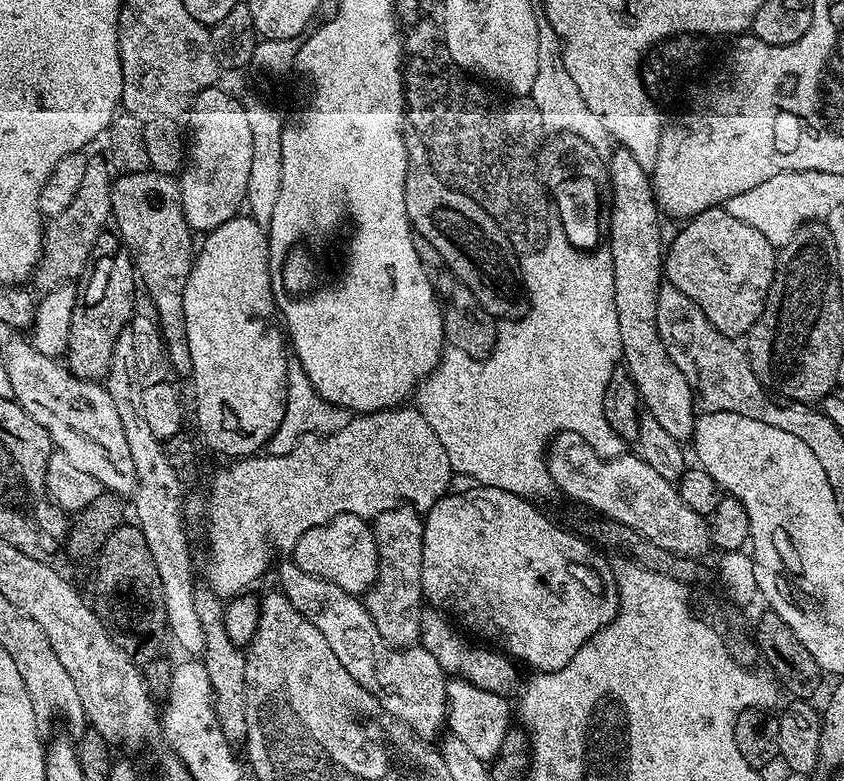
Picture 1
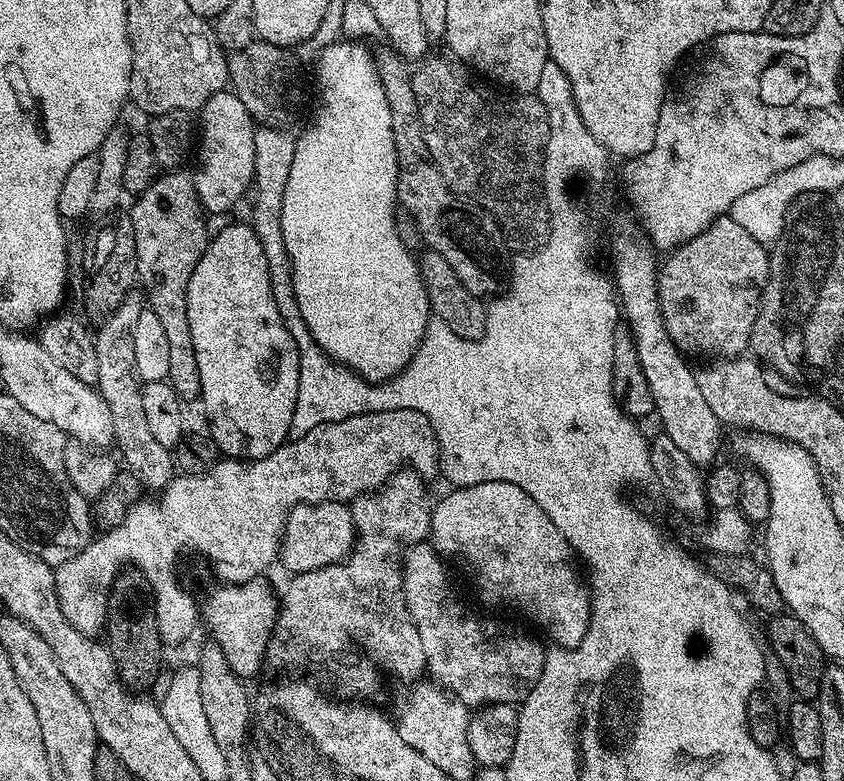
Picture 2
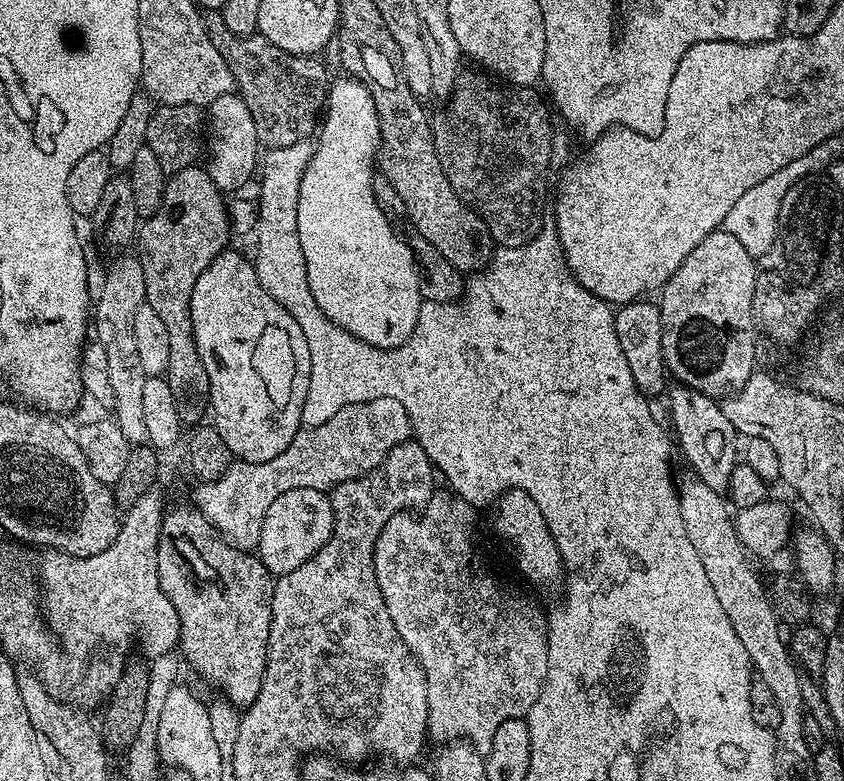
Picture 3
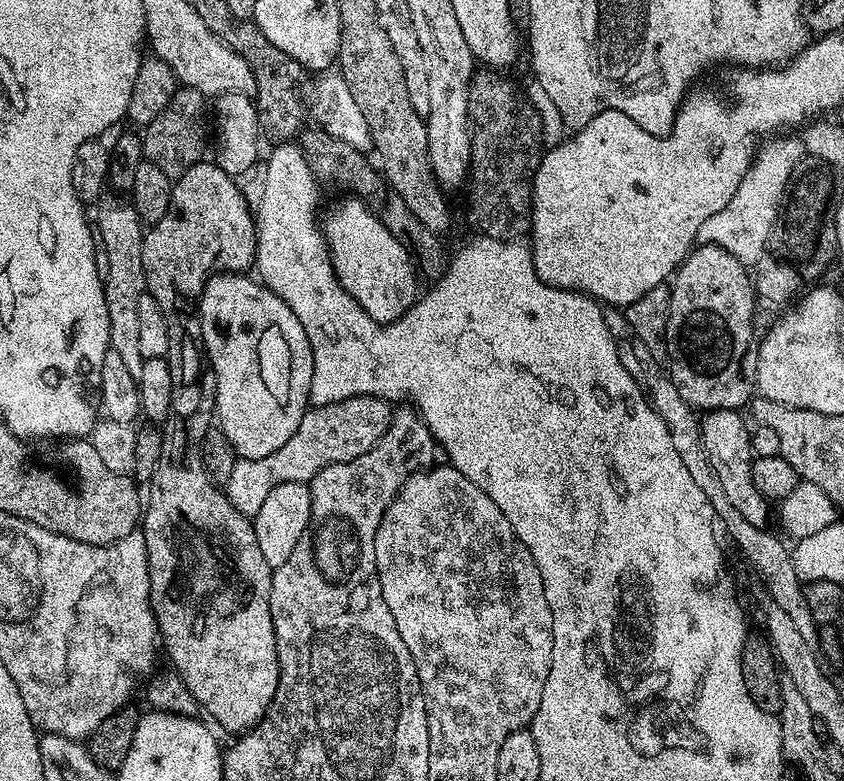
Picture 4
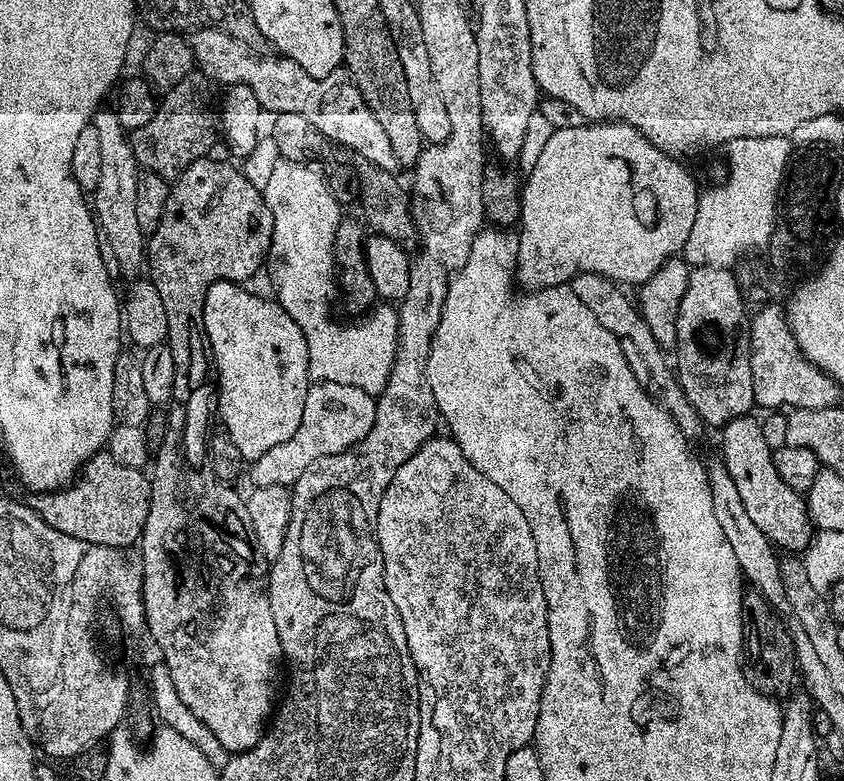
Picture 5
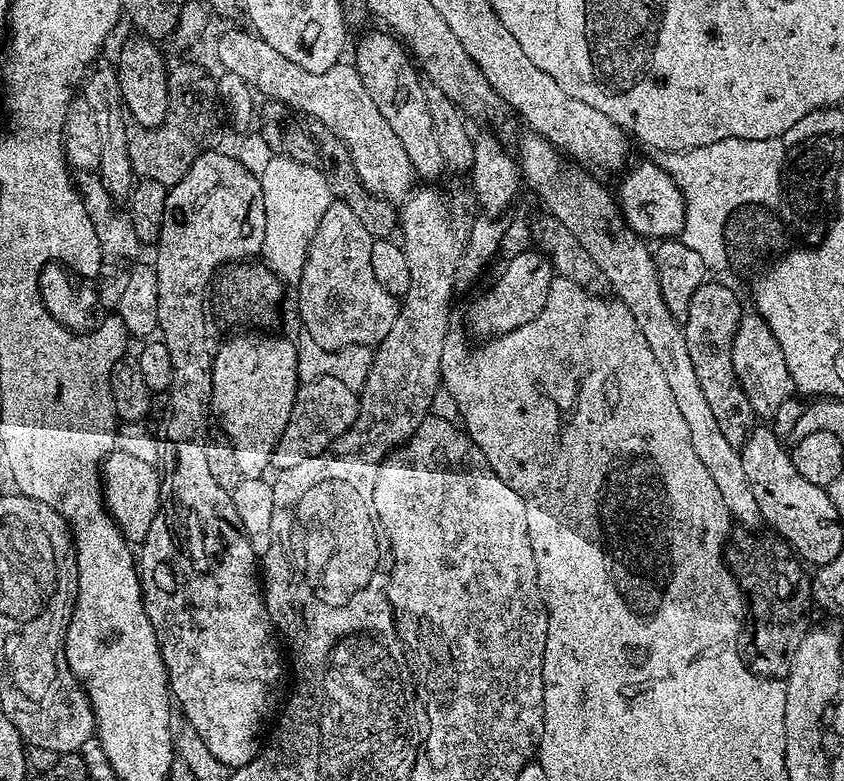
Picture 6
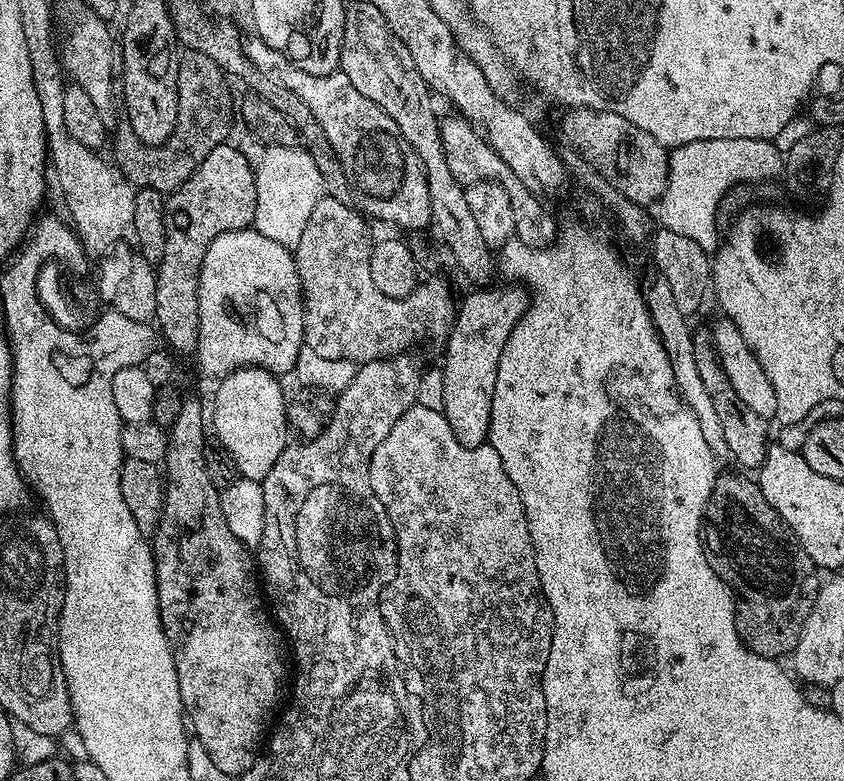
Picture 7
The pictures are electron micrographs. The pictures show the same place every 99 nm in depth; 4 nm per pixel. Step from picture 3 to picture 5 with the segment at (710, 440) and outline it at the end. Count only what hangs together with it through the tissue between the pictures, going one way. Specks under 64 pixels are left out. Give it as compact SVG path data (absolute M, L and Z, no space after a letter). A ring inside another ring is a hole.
M755 415L739 416L734 418L728 424L723 425L720 436L719 459L724 461L726 470L730 478L734 478L734 486L738 488L738 495L742 498L743 505L746 506L750 519L766 534L766 538L772 541L777 549L783 550L788 554L800 554L805 551L811 541L814 539L814 525L812 519L808 516L808 506L805 497L801 493L794 491L782 478L778 478L778 470L774 470L772 454L774 449L766 446L766 440L762 438L760 429L760 420Z

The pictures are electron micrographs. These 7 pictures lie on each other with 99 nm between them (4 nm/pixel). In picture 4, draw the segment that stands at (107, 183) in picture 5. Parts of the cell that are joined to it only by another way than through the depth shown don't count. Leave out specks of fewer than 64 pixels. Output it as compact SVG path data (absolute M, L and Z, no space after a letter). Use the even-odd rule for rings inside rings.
M105 195L99 201L96 210L94 228L98 233L98 244L102 254L110 262L110 271L102 278L106 294L106 310L110 314L110 348L117 351L119 357L126 362L130 374L138 377L142 374L142 362L145 359L140 349L138 302L146 295L142 266L142 242L146 228L140 215L136 213L136 207L119 195Z

